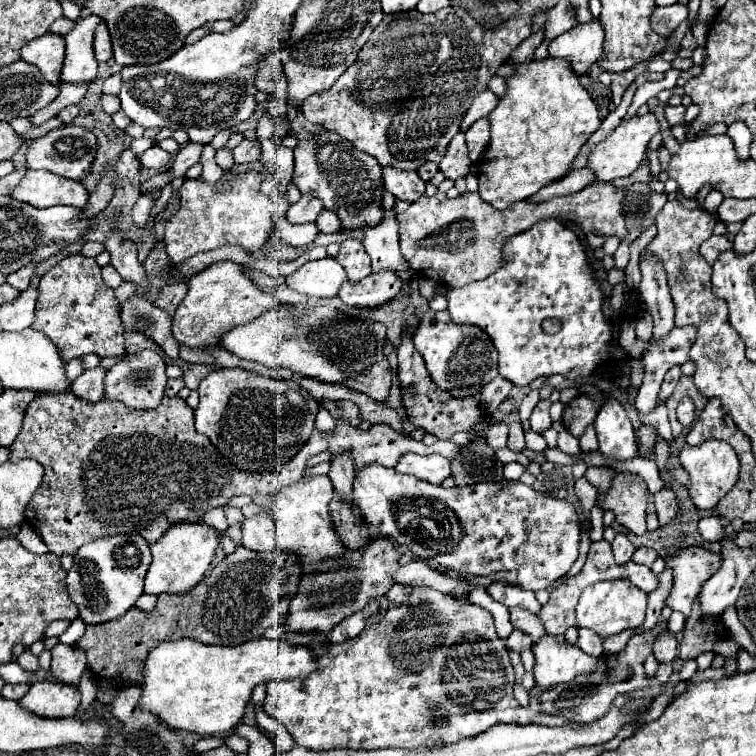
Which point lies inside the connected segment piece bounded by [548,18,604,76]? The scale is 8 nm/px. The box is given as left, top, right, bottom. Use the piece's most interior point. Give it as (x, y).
(581, 46)

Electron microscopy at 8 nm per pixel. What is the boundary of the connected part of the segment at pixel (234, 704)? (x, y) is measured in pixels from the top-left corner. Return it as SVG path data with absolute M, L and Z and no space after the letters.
M266 636L240 646L208 646L190 638L158 644L146 660L142 708L178 730L222 736L236 728L258 684L272 680L302 680L316 672L316 654L306 646L270 640Z

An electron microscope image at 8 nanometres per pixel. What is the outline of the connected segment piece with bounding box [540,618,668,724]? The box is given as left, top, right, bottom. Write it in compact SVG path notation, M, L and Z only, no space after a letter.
M660 618L654 628L646 630L638 636L632 636L622 652L606 654L608 662L606 662L606 658L602 658L600 664L596 666L596 672L580 674L580 676L576 676L576 680L572 680L568 684L558 684L552 690L544 692L540 698L542 710L546 714L558 714L558 716L566 716L568 720L574 720L574 722L590 724L608 712L608 704L612 704L618 694L648 688L648 678L644 674L644 660L652 654L652 644L656 642L656 638L662 632L666 632L666 628L668 628L668 622Z

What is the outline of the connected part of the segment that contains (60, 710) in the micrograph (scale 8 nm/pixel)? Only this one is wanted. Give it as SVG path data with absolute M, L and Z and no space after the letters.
M34 682L20 706L40 718L70 718L80 704L78 688L62 682Z

